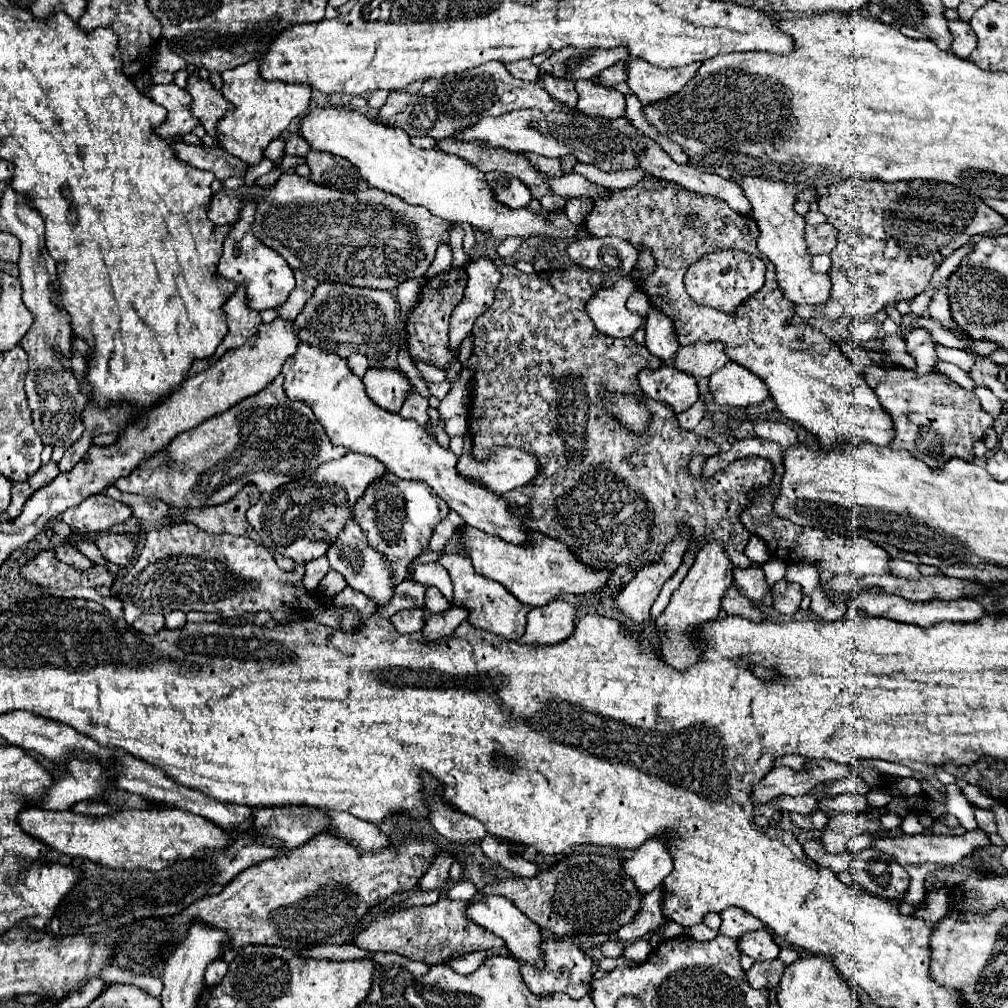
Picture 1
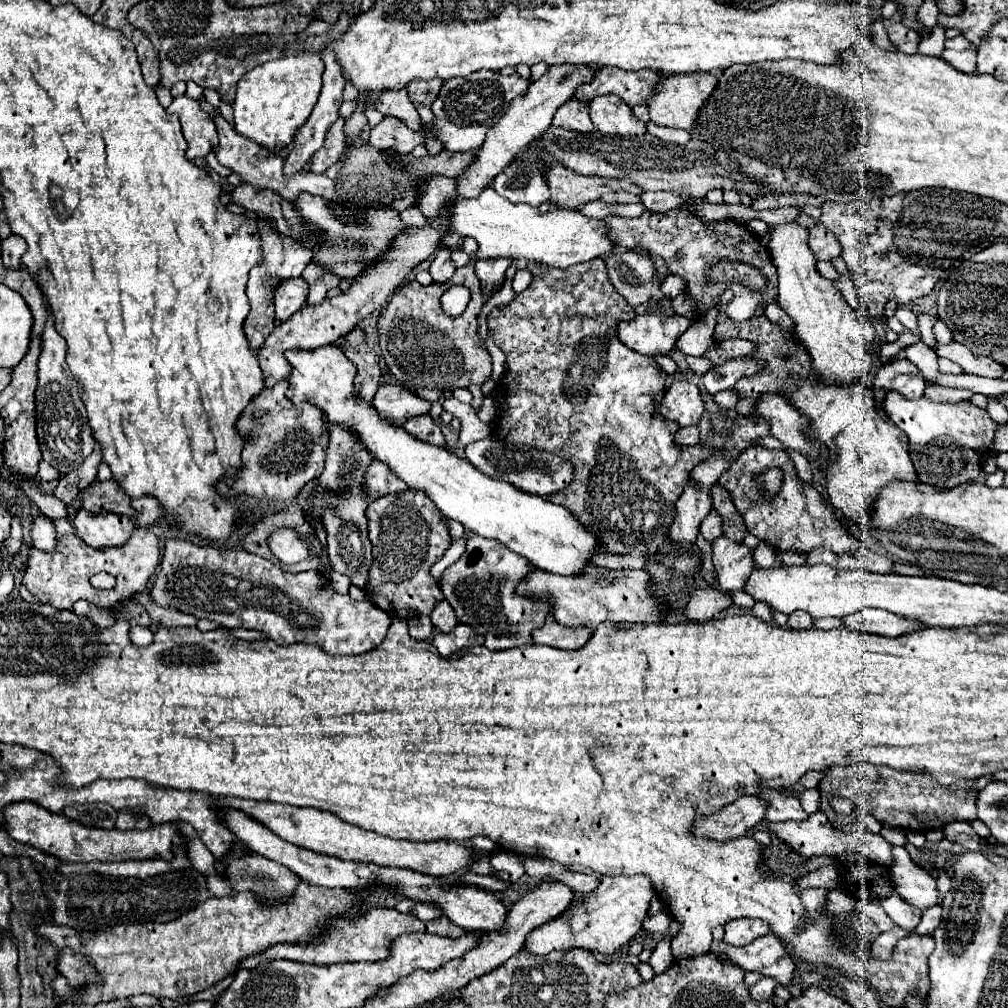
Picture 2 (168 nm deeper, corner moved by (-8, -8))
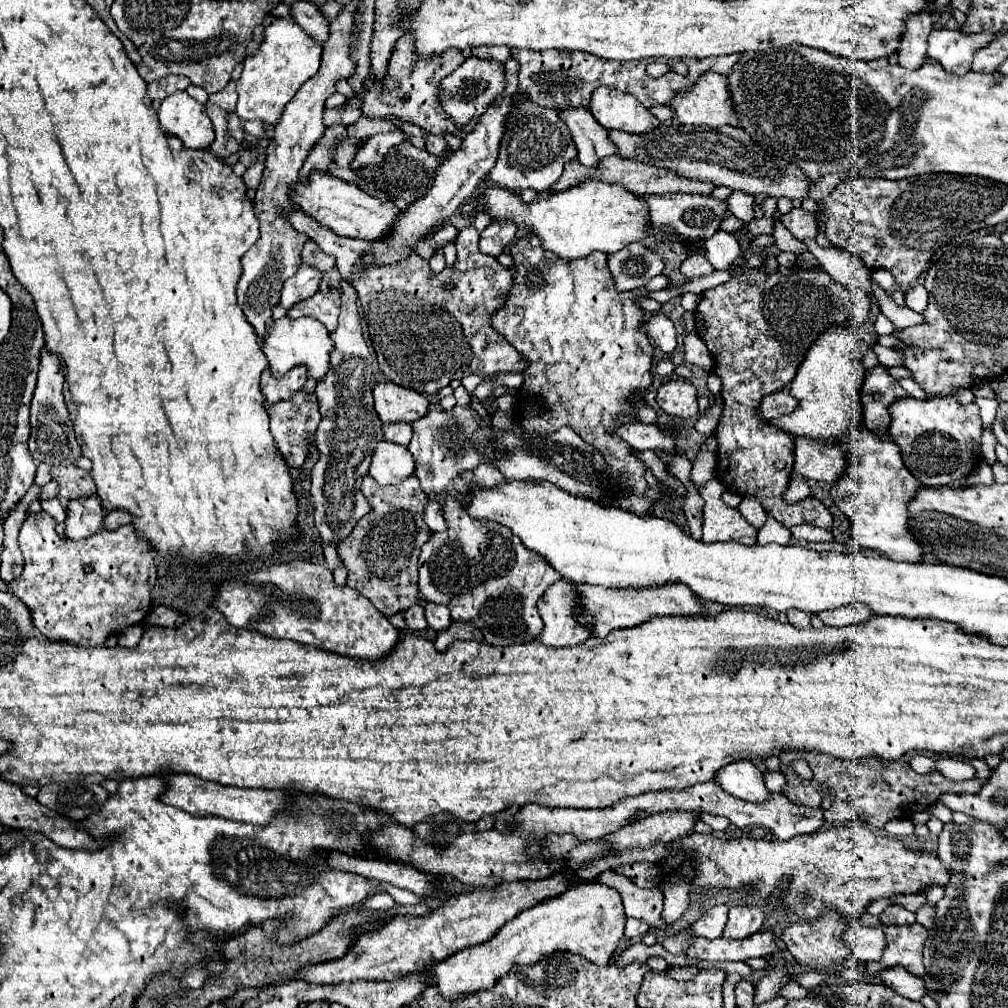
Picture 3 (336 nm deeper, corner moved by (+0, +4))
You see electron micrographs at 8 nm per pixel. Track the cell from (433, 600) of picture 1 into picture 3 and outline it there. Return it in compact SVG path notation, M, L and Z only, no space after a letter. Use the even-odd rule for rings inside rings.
M426 603L424 611L426 611L426 621L434 631L444 631L446 627L450 627L452 617L450 611L446 611L446 607L438 607L436 603Z

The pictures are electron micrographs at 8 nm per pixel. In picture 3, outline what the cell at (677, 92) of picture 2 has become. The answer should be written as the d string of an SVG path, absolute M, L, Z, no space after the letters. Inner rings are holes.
M712 71L702 75L702 79L686 95L674 99L670 107L676 111L676 119L686 125L740 125L726 77Z

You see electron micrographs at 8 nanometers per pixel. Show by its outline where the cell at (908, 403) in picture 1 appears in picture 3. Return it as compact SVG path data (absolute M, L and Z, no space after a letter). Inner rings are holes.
M934 397L934 399L900 399L890 405L890 429L888 437L900 447L904 465L924 487L954 487L956 481L964 479L972 473L972 469L980 463L980 437L982 437L982 421L978 415L978 405L962 405L956 397Z

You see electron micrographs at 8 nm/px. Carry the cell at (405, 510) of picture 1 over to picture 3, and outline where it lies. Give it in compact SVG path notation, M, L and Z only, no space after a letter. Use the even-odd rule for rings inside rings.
M366 475L362 493L370 503L370 513L356 523L342 543L338 543L338 557L348 569L346 585L370 599L384 617L392 617L418 603L416 561L422 543L426 543L426 537L432 533L422 519L428 499L414 475L398 485L378 485Z

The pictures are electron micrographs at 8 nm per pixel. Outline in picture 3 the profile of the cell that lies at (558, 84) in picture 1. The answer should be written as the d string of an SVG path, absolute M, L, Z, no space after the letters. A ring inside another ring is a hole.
M574 109L574 111L560 111L562 121L568 123L568 129L574 137L578 147L578 161L584 167L594 167L604 157L616 155L618 147L610 141L608 131L594 119L588 109Z

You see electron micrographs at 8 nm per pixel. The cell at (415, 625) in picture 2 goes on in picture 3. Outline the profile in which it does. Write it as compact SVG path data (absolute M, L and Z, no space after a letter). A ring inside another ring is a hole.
M412 605L406 613L404 613L404 619L406 619L406 625L412 629L412 631L424 631L428 627L426 619L424 619L424 609L422 605Z

